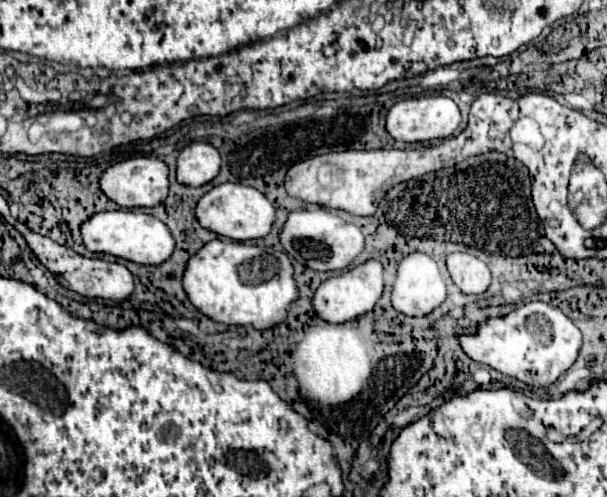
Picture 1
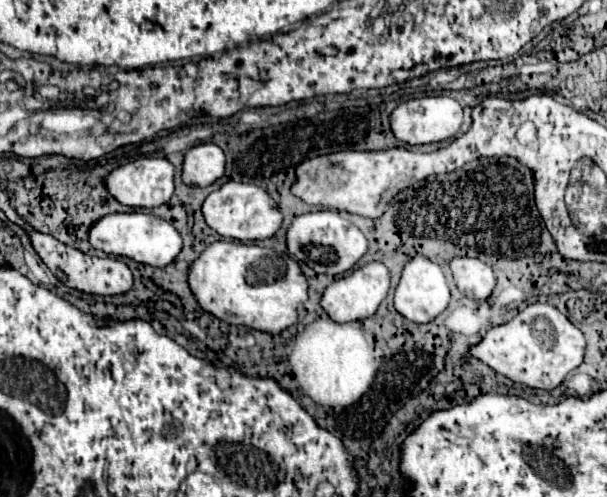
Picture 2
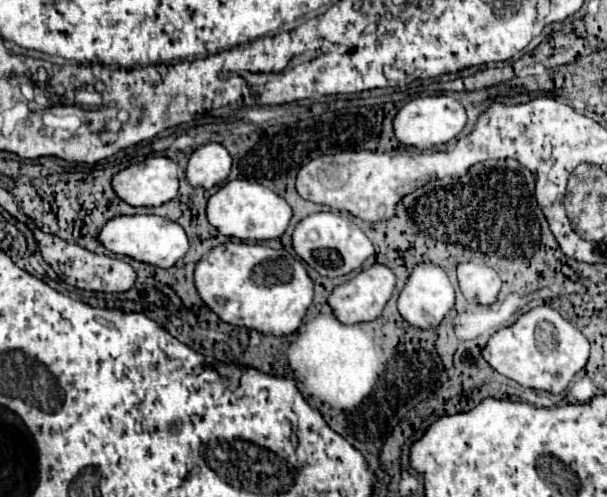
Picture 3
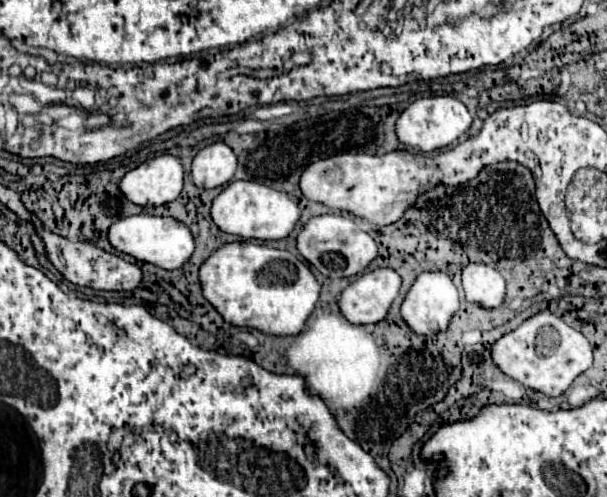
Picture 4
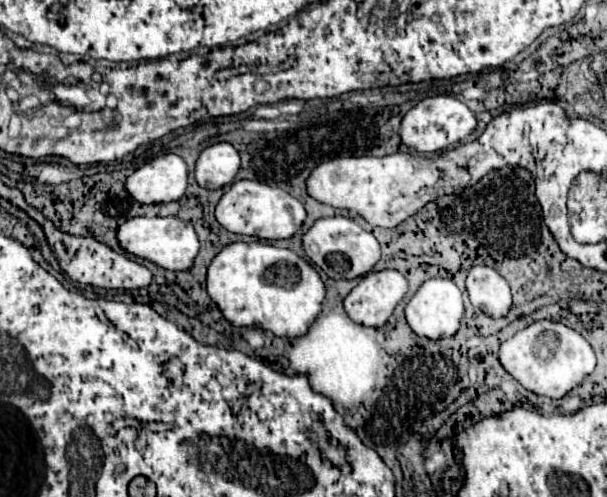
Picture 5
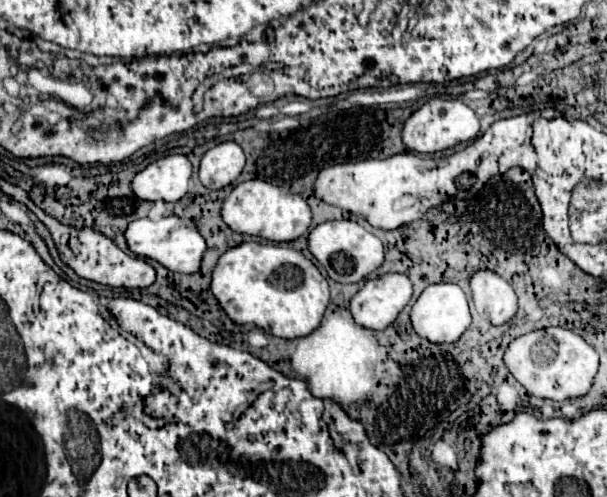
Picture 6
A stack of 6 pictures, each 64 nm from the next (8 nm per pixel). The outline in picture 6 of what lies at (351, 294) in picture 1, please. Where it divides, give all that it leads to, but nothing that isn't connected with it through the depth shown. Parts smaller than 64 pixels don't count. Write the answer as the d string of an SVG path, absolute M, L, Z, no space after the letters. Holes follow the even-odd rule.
M406 274L370 278L352 296L350 312L356 324L372 330L388 328L412 298L412 282Z

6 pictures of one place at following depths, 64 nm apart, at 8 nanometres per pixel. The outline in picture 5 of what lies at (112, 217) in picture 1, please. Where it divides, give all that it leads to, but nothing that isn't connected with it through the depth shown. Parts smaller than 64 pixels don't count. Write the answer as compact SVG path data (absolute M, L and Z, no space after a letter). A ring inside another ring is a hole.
M136 216L136 218L130 218L118 226L116 238L118 238L118 244L126 252L134 254L136 258L150 260L166 270L188 270L198 254L198 248L200 248L200 242L198 242L194 228L190 224L186 224L184 220L174 218L174 216L166 216L166 218Z

